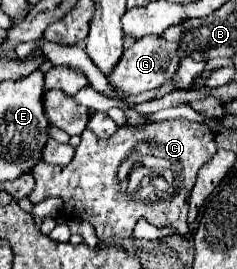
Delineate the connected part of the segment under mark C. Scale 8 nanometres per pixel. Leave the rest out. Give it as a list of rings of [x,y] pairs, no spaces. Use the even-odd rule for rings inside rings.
[[[172,119],[154,125],[140,127],[120,127],[110,139],[98,139],[90,129],[82,133],[82,141],[76,147],[76,155],[68,165],[50,165],[40,161],[32,169],[35,179],[34,191],[28,195],[33,204],[47,197],[60,197],[64,201],[64,213],[68,219],[84,219],[94,229],[100,241],[110,243],[114,239],[130,237],[138,219],[146,219],[154,227],[174,227],[178,235],[188,233],[188,197],[196,181],[200,167],[216,153],[214,133],[202,123],[192,123],[188,119]]]

